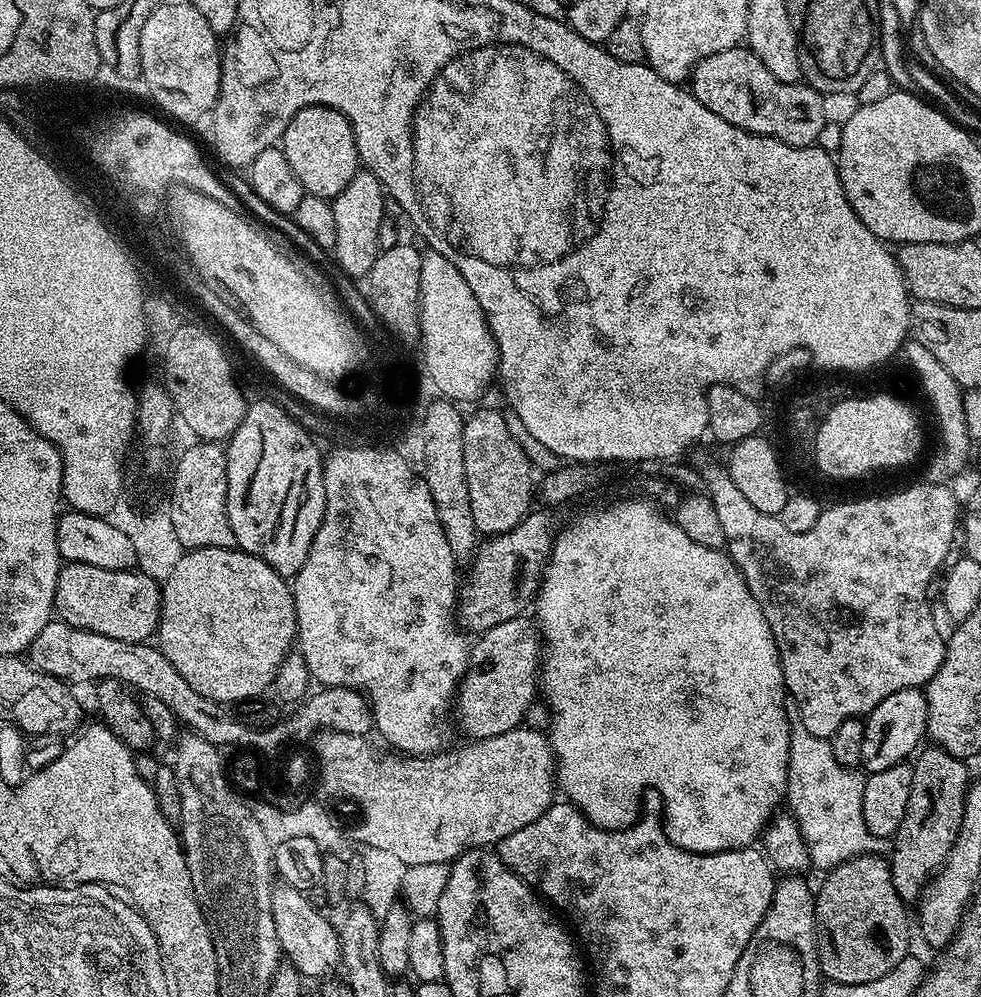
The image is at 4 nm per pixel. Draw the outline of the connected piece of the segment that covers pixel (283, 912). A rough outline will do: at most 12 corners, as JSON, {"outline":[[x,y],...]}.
{"outline":[[277,883],[270,914],[301,977],[341,967],[340,933],[305,893]]}

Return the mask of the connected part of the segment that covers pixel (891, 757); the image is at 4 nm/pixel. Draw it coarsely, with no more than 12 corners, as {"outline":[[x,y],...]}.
{"outline":[[921,689],[882,698],[864,720],[860,759],[871,774],[921,747]]}

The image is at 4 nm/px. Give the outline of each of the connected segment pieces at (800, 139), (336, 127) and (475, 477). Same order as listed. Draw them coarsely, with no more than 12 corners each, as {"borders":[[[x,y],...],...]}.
{"borders":[[[747,46],[702,58],[690,91],[706,110],[810,148],[825,97],[778,82]],[[306,106],[282,147],[305,193],[335,200],[361,167],[342,113]],[[503,414],[464,421],[477,533],[533,511],[532,464]]]}

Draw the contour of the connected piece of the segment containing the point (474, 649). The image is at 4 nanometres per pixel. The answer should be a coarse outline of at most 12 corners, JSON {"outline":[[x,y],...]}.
{"outline":[[527,615],[479,637],[456,693],[469,741],[524,723],[542,637]]}

